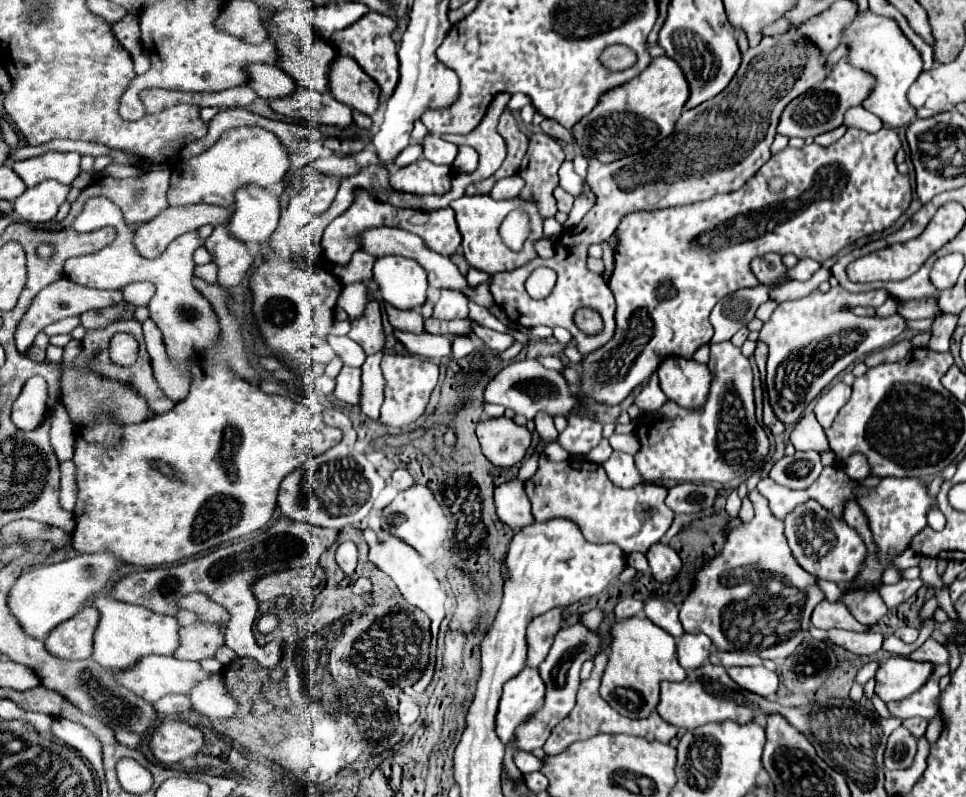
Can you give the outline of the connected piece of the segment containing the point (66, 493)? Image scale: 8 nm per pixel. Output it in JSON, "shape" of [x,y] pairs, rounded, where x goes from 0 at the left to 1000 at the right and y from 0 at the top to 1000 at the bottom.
{"shape":[[[66,578],[62,581],[62,634],[68,641],[77,641],[79,616],[79,583],[77,578]]]}

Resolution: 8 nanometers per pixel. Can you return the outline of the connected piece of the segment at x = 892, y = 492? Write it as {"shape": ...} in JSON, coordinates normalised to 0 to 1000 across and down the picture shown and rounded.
{"shape":[[[909,601],[909,609],[905,611],[890,611],[888,616],[888,634],[896,641],[899,651],[901,651],[901,664],[905,669],[907,681],[911,684],[911,701],[899,696],[894,714],[888,719],[888,724],[880,731],[880,734],[890,734],[894,739],[905,739],[905,734],[911,731],[911,721],[913,716],[921,709],[921,699],[934,694],[936,689],[940,689],[942,676],[957,664],[959,656],[959,644],[965,639],[965,634],[969,631],[963,621],[961,614],[950,604],[950,601]]]}

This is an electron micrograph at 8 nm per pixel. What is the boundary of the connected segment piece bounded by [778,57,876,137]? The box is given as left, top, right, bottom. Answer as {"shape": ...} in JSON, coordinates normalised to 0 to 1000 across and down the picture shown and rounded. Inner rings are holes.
{"shape":[[[876,72],[870,74],[867,82],[863,82],[863,87],[851,102],[851,107],[847,107],[845,112],[839,112],[836,117],[830,117],[828,122],[824,122],[816,129],[816,134],[807,144],[805,167],[814,169],[814,172],[845,172],[849,167],[870,159],[874,139],[878,134],[890,132],[901,119],[905,104],[907,104],[907,99],[901,92],[886,87],[884,82],[878,82]]]}

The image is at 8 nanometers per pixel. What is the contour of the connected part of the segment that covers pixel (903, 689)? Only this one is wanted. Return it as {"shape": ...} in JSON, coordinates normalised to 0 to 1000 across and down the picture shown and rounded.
{"shape":[[[923,822],[913,829],[907,844],[907,870],[913,880],[934,880],[948,870],[965,849],[967,834],[944,829],[940,824]]]}

